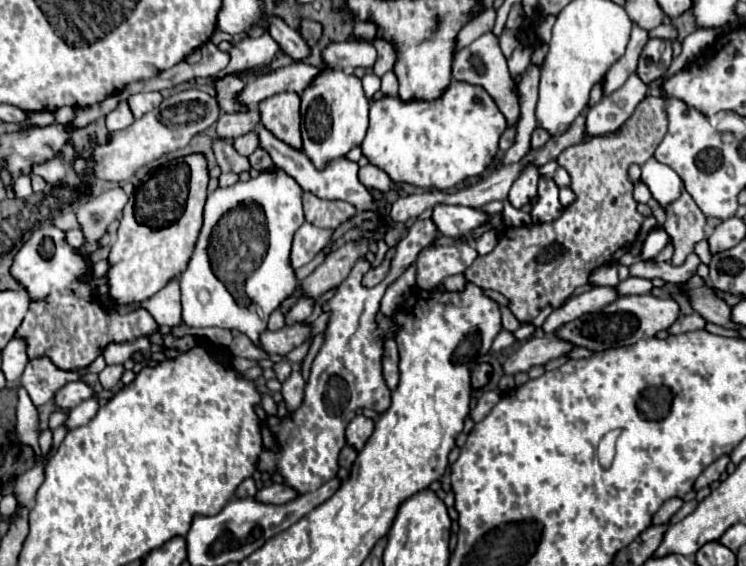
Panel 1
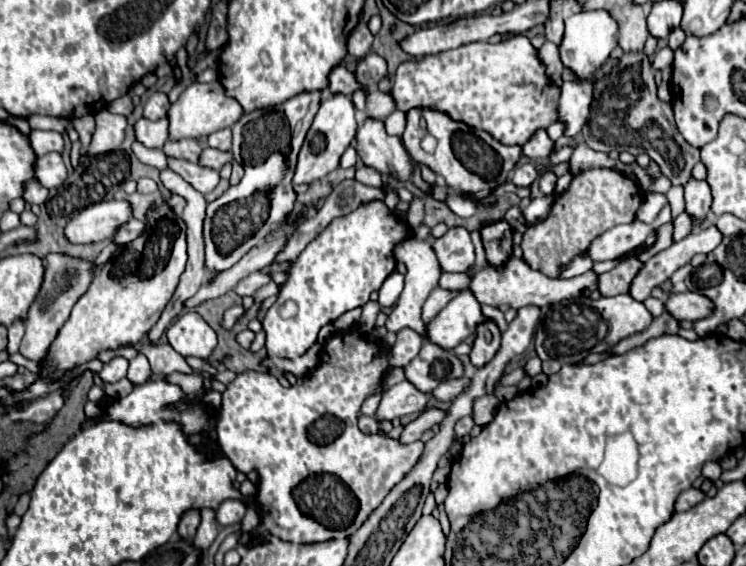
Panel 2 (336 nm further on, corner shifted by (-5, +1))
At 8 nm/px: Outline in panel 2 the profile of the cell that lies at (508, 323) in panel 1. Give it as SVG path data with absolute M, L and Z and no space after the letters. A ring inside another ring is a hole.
M452 227L434 241L434 253L440 269L448 273L464 273L474 263L474 245L464 227Z

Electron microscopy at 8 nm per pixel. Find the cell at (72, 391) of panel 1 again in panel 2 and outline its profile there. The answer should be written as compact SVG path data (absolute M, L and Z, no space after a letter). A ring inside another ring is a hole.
M116 357L112 359L110 363L106 363L100 371L100 379L104 383L116 383L120 381L122 377L126 377L126 371L128 371L128 361L124 357Z

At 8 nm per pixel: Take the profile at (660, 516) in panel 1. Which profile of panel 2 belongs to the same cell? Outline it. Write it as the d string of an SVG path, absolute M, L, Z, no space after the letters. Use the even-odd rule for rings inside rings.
M686 489L684 493L678 495L674 509L676 509L676 511L686 511L686 509L698 505L702 499L704 499L704 493L702 493L700 489Z

